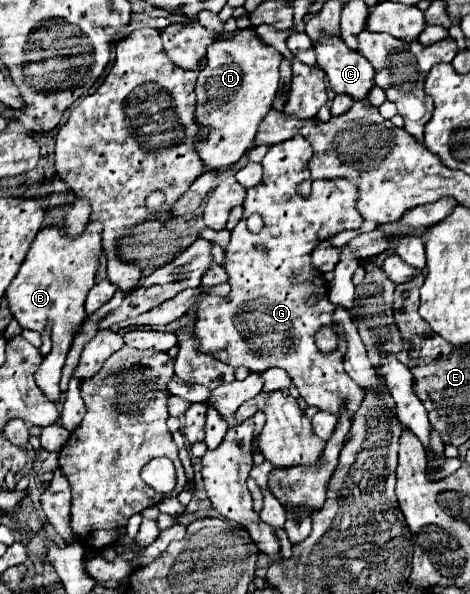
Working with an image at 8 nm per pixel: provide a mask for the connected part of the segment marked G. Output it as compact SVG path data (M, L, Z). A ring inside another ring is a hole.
M295 135L293 139L287 139L283 143L271 145L269 153L263 159L263 179L259 185L247 189L247 197L243 203L243 219L237 223L237 227L231 231L231 243L225 249L225 271L229 275L227 283L231 285L231 293L227 297L217 295L205 295L197 305L197 319L193 333L199 339L199 351L207 353L231 367L247 367L251 373L263 373L271 367L279 367L287 371L289 379L299 389L299 395L317 409L327 409L335 415L339 415L341 407L347 409L349 419L355 417L355 411L359 409L365 391L351 381L351 377L343 369L343 357L347 353L347 339L343 329L339 333L339 349L325 355L317 351L315 347L315 333L319 327L329 325L335 327L333 311L335 305L329 301L329 283L311 265L311 249L319 245L319 241L325 241L341 231L347 229L359 229L363 225L363 217L357 211L355 201L359 199L359 193L355 185L347 179L319 179L311 183L311 195L303 197L297 191L297 185L309 179L307 163L313 157L311 145L301 137ZM259 213L263 217L263 231L253 235L247 229L247 217Z

